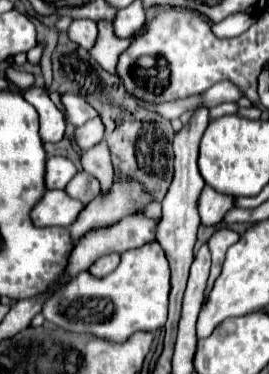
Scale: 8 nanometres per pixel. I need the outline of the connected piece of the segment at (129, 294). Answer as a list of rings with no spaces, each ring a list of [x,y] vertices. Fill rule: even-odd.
[[[148,242],[122,254],[120,266],[104,278],[94,278],[88,272],[78,274],[74,282],[64,286],[64,292],[50,296],[42,308],[48,322],[68,332],[90,332],[98,338],[124,342],[134,330],[156,332],[166,324],[170,294],[170,266],[158,242]]]

